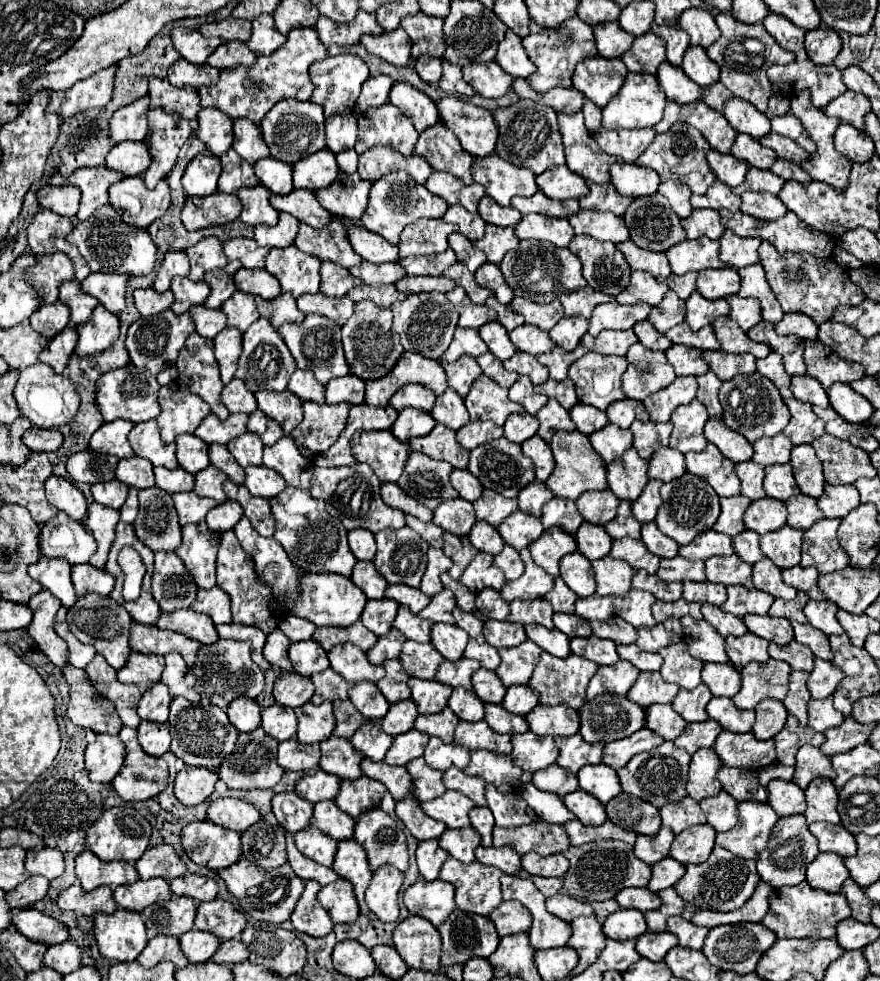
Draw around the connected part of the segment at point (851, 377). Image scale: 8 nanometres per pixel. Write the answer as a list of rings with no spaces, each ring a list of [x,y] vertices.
[[[806,340],[804,360],[806,360],[808,374],[814,376],[826,390],[834,382],[850,384],[864,376],[860,364],[842,360],[834,350],[826,348],[820,340]]]

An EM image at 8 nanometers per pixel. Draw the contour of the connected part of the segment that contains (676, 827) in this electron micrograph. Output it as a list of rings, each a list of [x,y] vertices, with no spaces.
[[[690,796],[660,808],[660,816],[662,816],[662,824],[672,828],[674,834],[680,834],[682,830],[688,830],[696,824],[706,824],[706,816],[700,810],[700,804]]]

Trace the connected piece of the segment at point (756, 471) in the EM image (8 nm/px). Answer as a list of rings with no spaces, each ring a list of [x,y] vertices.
[[[752,460],[746,462],[738,462],[736,464],[736,474],[742,482],[742,490],[740,494],[744,494],[750,500],[758,500],[762,496],[766,496],[764,488],[762,488],[762,480],[764,480],[764,468]]]

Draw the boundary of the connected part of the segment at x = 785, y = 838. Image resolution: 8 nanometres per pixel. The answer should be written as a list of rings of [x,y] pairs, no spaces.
[[[794,814],[794,816],[782,816],[774,830],[772,836],[768,840],[766,850],[760,854],[756,866],[758,866],[758,874],[764,882],[768,882],[772,888],[780,888],[780,886],[796,886],[798,882],[804,880],[804,872],[806,866],[818,856],[818,840],[814,840],[814,836],[808,830],[808,824],[804,820],[802,814]]]

